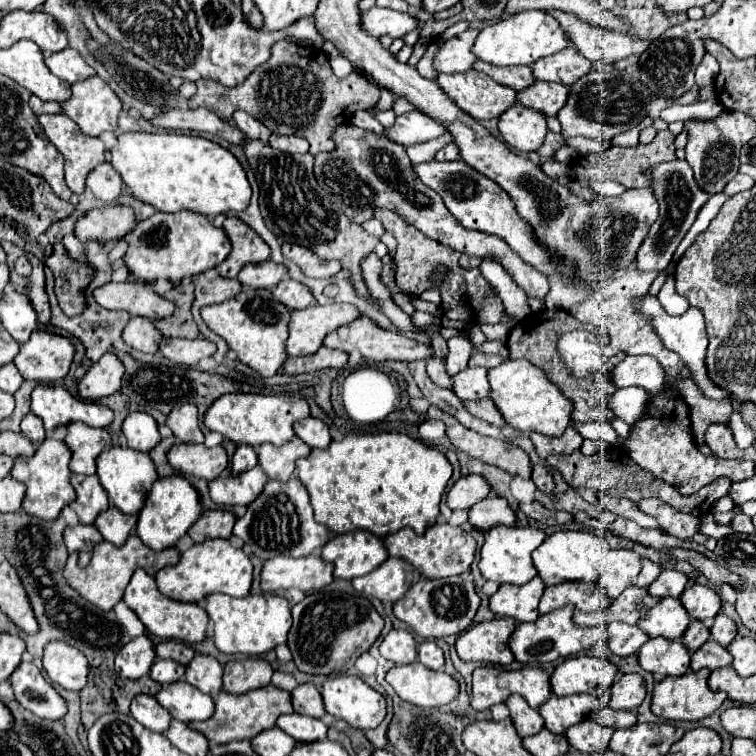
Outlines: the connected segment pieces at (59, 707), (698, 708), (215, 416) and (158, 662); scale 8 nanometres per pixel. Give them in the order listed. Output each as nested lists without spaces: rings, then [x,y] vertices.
[[[21,661],[9,681],[13,685],[15,699],[41,719],[57,721],[67,715],[65,699],[51,687],[51,683],[31,661]]]
[[[701,669],[701,671],[689,671],[681,677],[667,677],[661,683],[655,685],[653,689],[653,699],[651,699],[651,711],[663,719],[671,719],[671,721],[699,721],[709,717],[715,709],[719,709],[719,705],[727,699],[727,693],[715,693],[709,689],[707,685],[707,677],[709,677],[709,669]]]
[[[229,393],[213,401],[207,409],[203,423],[209,431],[217,431],[233,443],[257,447],[261,443],[283,445],[293,439],[293,423],[297,419],[309,417],[309,405],[301,397],[293,395],[247,395],[247,393]]]
[[[155,659],[155,663],[151,665],[149,677],[161,685],[169,685],[175,683],[179,679],[183,679],[185,675],[185,667],[175,663],[175,661],[165,661],[165,659]]]

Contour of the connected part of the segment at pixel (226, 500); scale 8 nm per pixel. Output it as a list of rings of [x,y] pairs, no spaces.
[[[253,467],[251,471],[245,471],[237,477],[217,477],[209,483],[211,499],[217,505],[249,505],[259,497],[267,483],[267,475],[261,467]]]

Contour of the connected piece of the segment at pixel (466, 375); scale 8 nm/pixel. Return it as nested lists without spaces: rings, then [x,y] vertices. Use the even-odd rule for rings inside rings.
[[[475,367],[475,369],[463,369],[453,377],[453,393],[461,399],[483,399],[489,393],[489,381],[487,381],[487,369]]]

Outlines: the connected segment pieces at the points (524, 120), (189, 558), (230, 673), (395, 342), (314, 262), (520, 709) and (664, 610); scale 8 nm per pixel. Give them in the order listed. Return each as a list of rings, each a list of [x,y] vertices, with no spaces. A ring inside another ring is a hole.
[[[513,105],[507,109],[497,123],[501,139],[521,153],[537,151],[543,145],[547,133],[547,117],[543,113],[535,113],[535,109],[525,109],[521,105]]]
[[[207,539],[205,543],[189,547],[177,565],[161,569],[155,581],[165,597],[183,603],[199,603],[211,593],[247,597],[253,581],[253,565],[249,557],[241,549],[235,549],[227,539]]]
[[[245,659],[229,661],[223,667],[223,691],[241,695],[251,689],[269,685],[273,667],[265,659]]]
[[[357,317],[351,325],[345,325],[345,327],[337,329],[335,333],[329,333],[329,337],[323,339],[323,345],[329,349],[341,349],[345,353],[359,351],[365,359],[375,361],[375,363],[383,363],[383,361],[405,361],[405,363],[409,363],[409,361],[417,361],[417,359],[429,359],[433,355],[431,347],[427,347],[425,343],[409,339],[409,337],[399,335],[399,333],[383,331],[367,317]]]
[[[283,243],[283,257],[299,265],[299,269],[307,277],[315,277],[315,279],[333,277],[335,273],[341,271],[341,265],[337,261],[321,261],[309,249],[301,249],[299,245],[291,245],[291,243]]]
[[[511,695],[507,701],[511,711],[511,721],[519,733],[519,737],[535,735],[543,729],[543,717],[539,717],[537,709],[531,709],[521,695]]]
[[[663,597],[645,617],[637,621],[637,627],[643,629],[649,637],[665,637],[665,639],[679,639],[691,617],[687,615],[685,607],[675,597]]]

